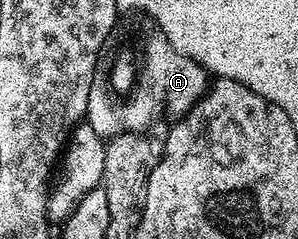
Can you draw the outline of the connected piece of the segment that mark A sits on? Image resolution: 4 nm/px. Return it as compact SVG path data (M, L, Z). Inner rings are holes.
M166 39L162 43L157 43L157 47L149 47L149 52L145 55L149 59L149 67L145 67L145 71L153 71L153 77L151 77L153 89L151 89L151 83L149 83L149 87L145 85L145 89L141 85L136 92L136 99L123 108L117 109L108 108L107 87L104 82L94 82L91 93L87 97L84 122L89 123L91 129L95 129L95 133L99 133L101 138L106 141L114 139L116 135L126 135L128 131L148 132L150 130L148 127L164 111L173 115L172 117L186 115L205 96L205 92L211 86L210 72L191 57L179 53ZM139 90L143 93L139 93Z

